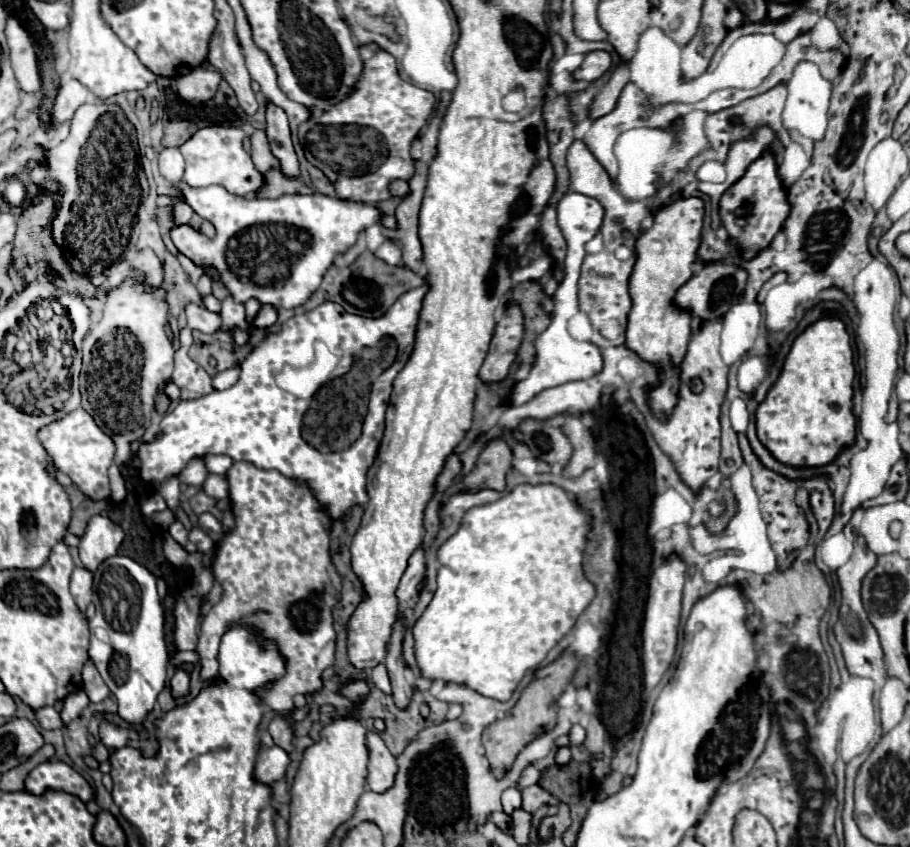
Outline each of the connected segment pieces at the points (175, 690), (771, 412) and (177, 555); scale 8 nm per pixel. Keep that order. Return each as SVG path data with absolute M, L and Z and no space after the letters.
M182 668L176 670L174 678L170 680L170 688L172 688L172 696L174 696L176 700L186 698L186 696L190 694L190 678L188 678L188 674L186 674Z
M826 316L808 326L794 340L780 378L756 410L760 442L784 464L824 466L832 462L842 446L854 442L854 374L852 348L844 324L836 316Z
M168 536L166 540L164 540L164 556L166 556L166 560L170 562L170 564L174 564L174 566L182 566L182 564L186 564L186 560L188 560L188 550L182 546L182 544L178 544L172 536Z

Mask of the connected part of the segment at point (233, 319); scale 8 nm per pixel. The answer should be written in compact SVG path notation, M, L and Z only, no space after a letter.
M226 298L226 300L222 302L222 310L220 310L222 330L224 330L226 334L230 334L230 336L234 334L236 328L242 328L242 330L248 328L245 321L245 307L240 305L244 304L234 304L232 298Z

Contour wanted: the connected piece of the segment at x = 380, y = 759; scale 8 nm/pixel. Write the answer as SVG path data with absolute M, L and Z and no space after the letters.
M368 732L368 750L370 750L370 764L368 764L368 788L372 792L386 792L394 786L394 778L398 772L396 758L390 754L386 744L382 742L378 732Z

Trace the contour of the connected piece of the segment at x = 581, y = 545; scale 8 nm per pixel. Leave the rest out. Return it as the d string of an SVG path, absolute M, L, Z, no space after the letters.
M520 484L492 504L470 508L458 532L438 548L438 588L412 628L420 674L464 684L486 698L510 700L526 670L546 658L594 598L594 586L582 572L588 528L590 514L554 484Z

